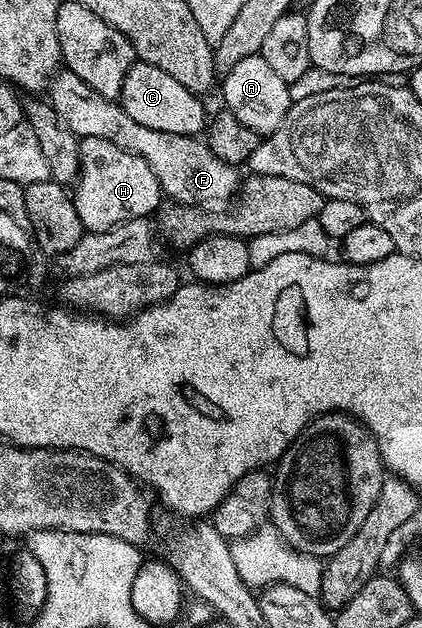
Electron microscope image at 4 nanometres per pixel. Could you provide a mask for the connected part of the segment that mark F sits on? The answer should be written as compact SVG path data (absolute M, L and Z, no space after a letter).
M59 71L49 80L48 100L50 106L72 127L79 139L95 137L108 139L108 143L116 143L124 151L144 159L148 167L152 167L152 175L160 183L163 194L179 205L193 205L195 209L222 211L235 200L240 188L239 170L216 159L210 146L201 136L172 135L168 131L152 131L136 123L136 119L122 110L121 104L104 99L80 79L80 75L69 71Z

